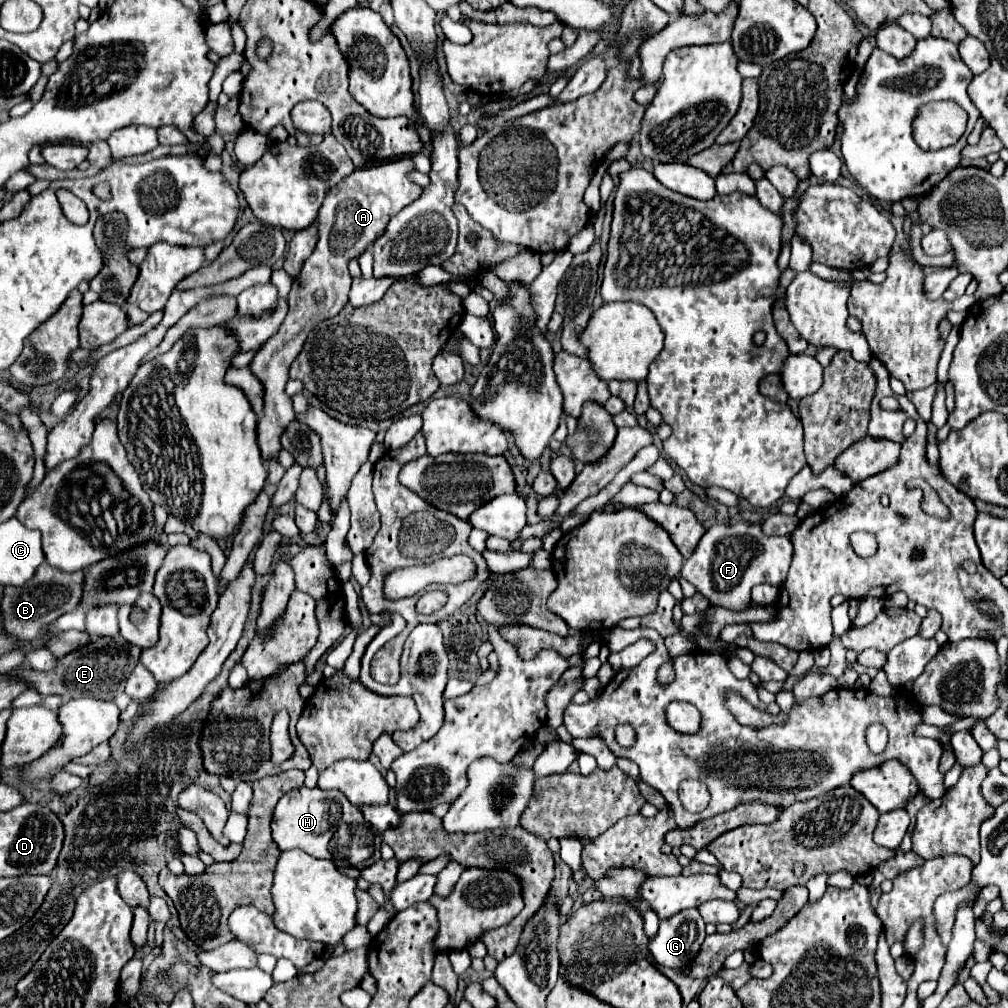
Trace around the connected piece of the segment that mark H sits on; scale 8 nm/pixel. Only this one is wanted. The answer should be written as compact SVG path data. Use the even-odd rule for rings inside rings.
M299 787L285 793L275 807L271 829L273 839L281 851L301 849L317 859L331 859L337 867L363 869L379 859L379 835L375 833L375 829L371 829L371 825L367 825L367 821L363 821L361 809L357 805L351 805L351 801L347 801L347 797L339 791Z

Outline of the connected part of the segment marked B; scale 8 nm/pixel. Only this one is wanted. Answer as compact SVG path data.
M43 563L35 577L21 587L5 587L5 597L1 609L5 613L5 629L9 635L19 637L21 641L31 641L41 635L47 623L53 623L63 613L73 611L83 597L83 571L65 573Z

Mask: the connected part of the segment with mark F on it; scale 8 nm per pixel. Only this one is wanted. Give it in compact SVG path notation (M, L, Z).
M715 523L705 531L695 551L687 561L683 561L681 577L687 579L695 589L707 597L713 605L743 611L751 601L751 587L757 583L783 585L789 565L791 565L793 545L789 537L767 537L761 531L761 523L735 523L723 525Z

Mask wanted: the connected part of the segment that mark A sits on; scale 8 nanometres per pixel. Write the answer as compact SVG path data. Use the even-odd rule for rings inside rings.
M403 157L399 161L389 161L377 167L355 169L343 183L331 189L319 211L319 243L311 257L305 261L299 277L293 281L291 297L289 297L289 313L281 325L281 329L271 337L255 355L251 363L253 375L257 375L265 385L265 415L259 419L257 439L261 447L261 455L265 465L277 457L281 451L281 435L287 425L295 419L293 403L289 395L285 395L285 383L289 379L289 365L301 353L307 335L313 327L325 319L335 317L349 301L351 275L349 275L349 259L357 259L377 237L383 235L387 223L395 213L403 207L411 205L423 191L419 185L409 181L407 173L413 171L415 165L411 157ZM323 289L325 297L317 303L315 291Z

